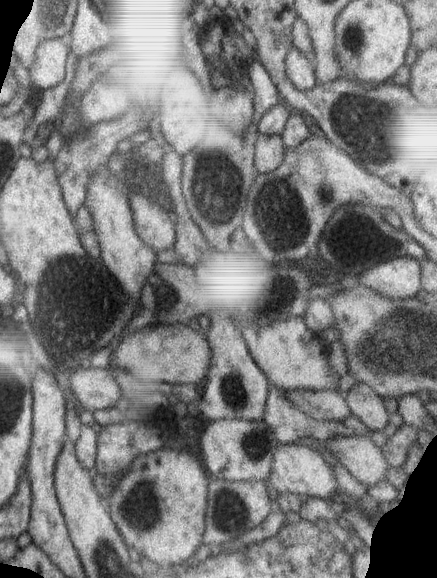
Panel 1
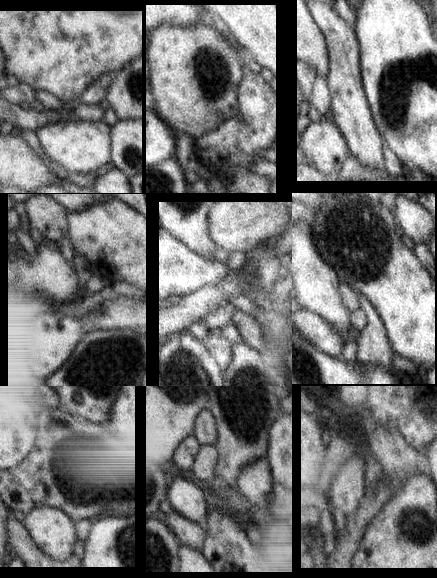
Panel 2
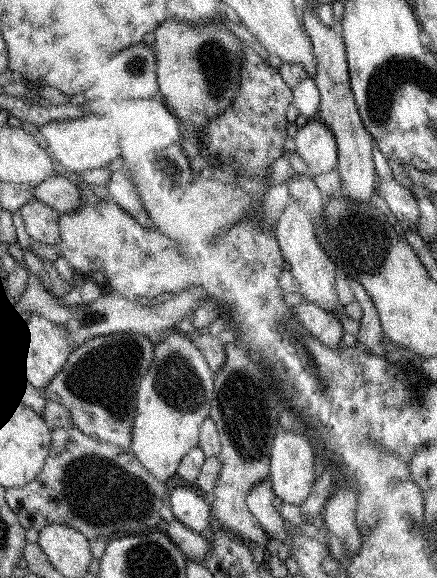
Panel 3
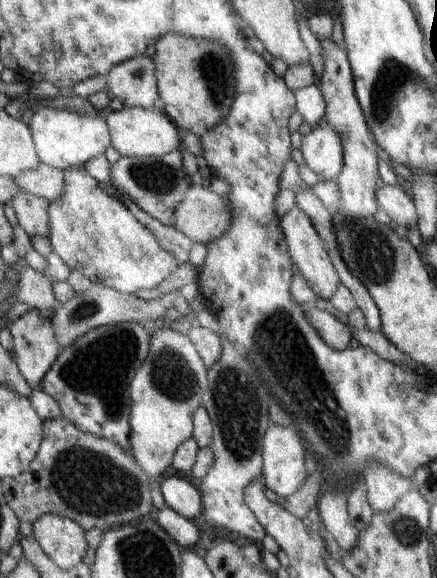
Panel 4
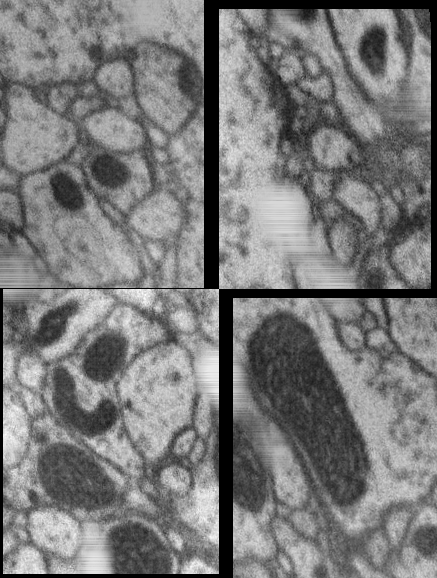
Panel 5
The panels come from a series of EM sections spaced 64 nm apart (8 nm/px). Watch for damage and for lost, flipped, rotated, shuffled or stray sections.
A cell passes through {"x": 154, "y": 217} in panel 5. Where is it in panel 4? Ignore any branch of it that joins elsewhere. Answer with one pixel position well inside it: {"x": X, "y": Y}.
{"x": 204, "y": 217}

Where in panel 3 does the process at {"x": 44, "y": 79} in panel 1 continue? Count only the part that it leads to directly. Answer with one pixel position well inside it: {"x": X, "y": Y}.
{"x": 436, "y": 465}

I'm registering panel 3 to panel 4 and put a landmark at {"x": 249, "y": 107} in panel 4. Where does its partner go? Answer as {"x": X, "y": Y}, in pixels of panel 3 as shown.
{"x": 244, "y": 99}

